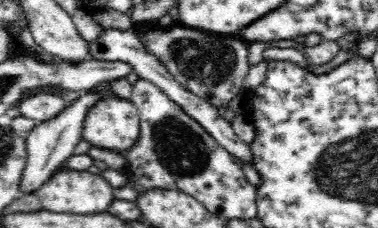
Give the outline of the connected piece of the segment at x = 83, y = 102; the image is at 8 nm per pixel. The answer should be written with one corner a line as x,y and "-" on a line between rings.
102,93
83,94
75,103
67,105
56,117
45,122
37,123
34,129
23,135
28,145
28,160
26,162
21,184
21,193
32,193
38,191
58,169
62,163
74,155
74,149
78,143
83,141
83,125
86,113
96,101
102,99

